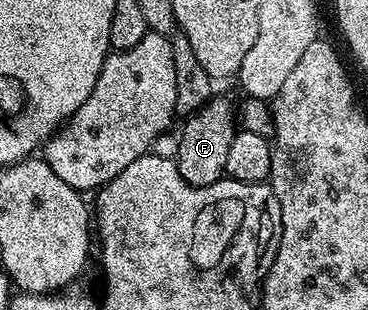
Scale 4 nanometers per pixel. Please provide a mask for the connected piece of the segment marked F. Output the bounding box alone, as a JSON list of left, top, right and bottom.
[177,94,237,188]

